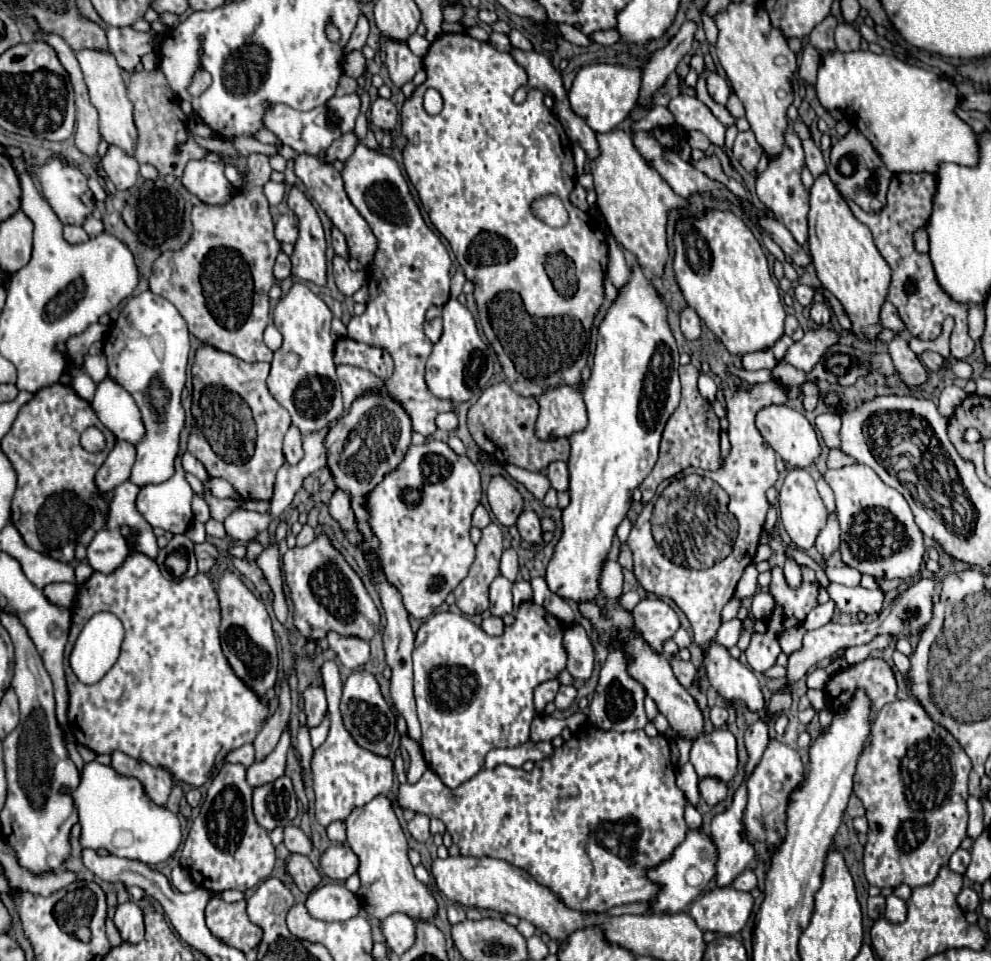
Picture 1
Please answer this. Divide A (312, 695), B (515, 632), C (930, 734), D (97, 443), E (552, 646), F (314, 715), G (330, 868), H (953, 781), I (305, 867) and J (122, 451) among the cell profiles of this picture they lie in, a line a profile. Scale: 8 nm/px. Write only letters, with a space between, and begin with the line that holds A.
A F
B E
C H
D
G
I
J

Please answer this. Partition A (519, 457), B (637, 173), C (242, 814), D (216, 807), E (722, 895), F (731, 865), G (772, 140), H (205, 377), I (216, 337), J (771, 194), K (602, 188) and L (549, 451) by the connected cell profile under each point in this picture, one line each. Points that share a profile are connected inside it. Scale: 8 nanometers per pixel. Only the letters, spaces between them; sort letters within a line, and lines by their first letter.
A L
B K
C D
E
F
G
H
I
J

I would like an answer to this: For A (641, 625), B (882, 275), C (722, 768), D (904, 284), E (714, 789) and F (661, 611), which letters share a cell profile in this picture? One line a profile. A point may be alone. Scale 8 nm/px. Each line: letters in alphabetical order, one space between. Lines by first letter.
A F
B
C
D
E

